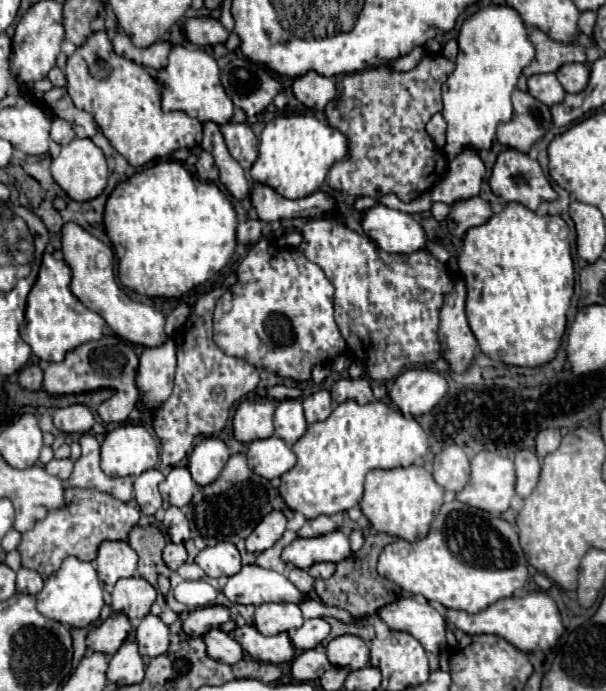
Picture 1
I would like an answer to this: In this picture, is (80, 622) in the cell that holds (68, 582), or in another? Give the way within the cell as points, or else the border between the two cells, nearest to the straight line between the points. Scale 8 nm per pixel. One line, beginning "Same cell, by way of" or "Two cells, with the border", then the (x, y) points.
Same cell, by way of (81, 603)

